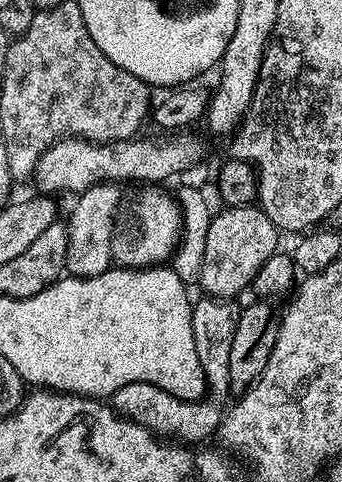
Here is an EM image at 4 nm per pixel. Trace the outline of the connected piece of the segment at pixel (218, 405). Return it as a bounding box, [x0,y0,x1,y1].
[110,297,238,444]

